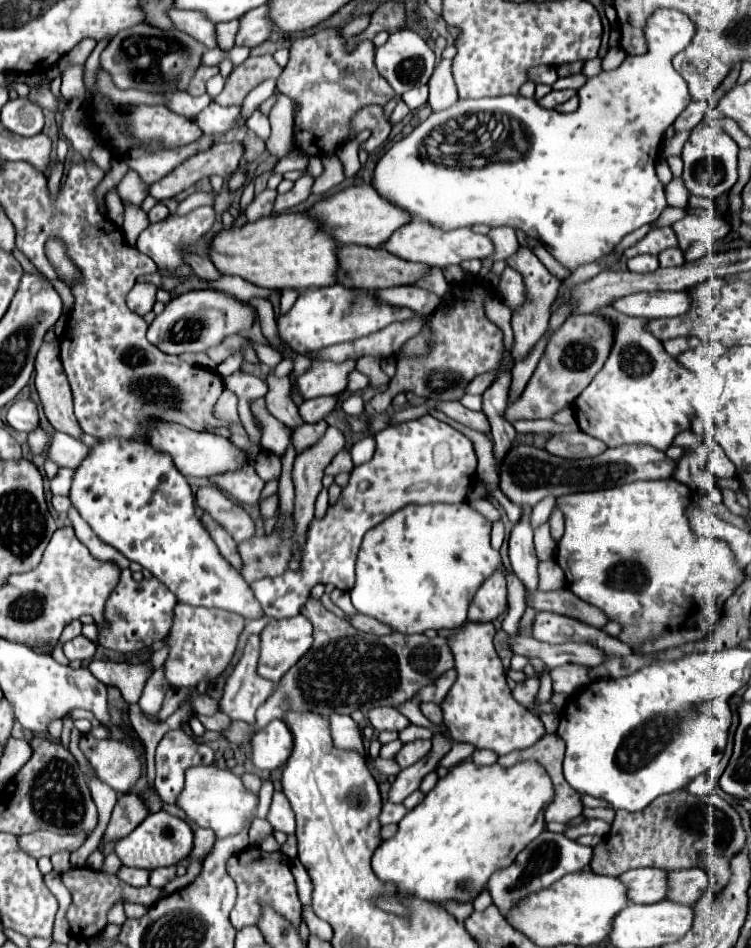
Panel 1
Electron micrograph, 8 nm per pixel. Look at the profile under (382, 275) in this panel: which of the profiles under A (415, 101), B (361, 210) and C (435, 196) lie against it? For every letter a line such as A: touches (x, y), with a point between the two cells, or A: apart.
A: apart
B: touches (362, 244)
C: apart

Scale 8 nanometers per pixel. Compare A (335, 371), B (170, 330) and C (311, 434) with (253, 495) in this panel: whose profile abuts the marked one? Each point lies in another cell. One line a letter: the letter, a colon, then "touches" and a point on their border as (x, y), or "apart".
A: apart
B: apart
C: apart

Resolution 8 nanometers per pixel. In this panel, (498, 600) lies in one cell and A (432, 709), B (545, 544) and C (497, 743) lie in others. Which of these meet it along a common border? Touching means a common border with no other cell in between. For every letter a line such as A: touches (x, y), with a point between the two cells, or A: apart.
A: apart
B: apart
C: touches (479, 621)

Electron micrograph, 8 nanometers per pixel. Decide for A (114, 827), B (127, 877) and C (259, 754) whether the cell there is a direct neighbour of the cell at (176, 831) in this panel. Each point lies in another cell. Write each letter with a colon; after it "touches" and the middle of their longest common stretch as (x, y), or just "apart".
A: touches (131, 830)
B: touches (136, 867)
C: apart

